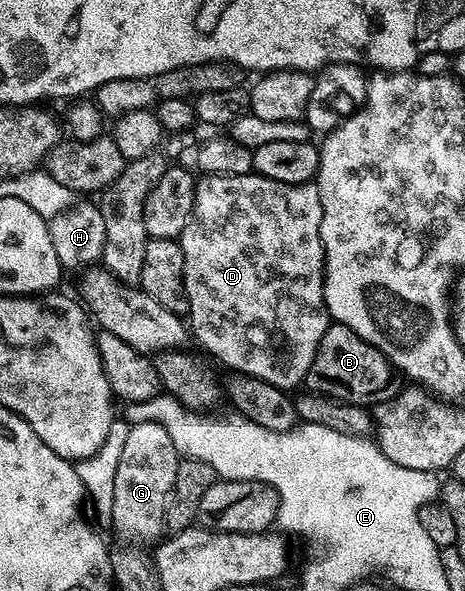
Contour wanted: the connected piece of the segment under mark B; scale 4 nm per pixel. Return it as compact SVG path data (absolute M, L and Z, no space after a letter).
M333 322L327 332L323 332L323 340L319 340L319 348L315 352L315 360L311 360L304 385L312 393L332 395L336 392L338 402L352 402L355 406L369 408L391 397L393 374L393 363L383 352L379 352L379 348L351 332L351 328Z

